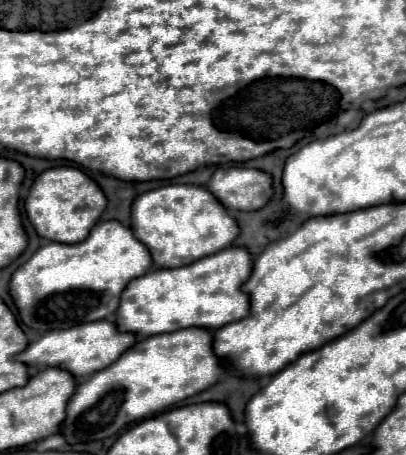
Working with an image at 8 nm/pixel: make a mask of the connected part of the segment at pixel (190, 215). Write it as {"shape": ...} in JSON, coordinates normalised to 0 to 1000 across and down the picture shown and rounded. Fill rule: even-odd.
{"shape":[[[419,404],[355,422],[330,440],[325,505],[335,523],[365,541],[389,589],[433,589],[567,541],[591,497],[512,413],[483,404]]]}

